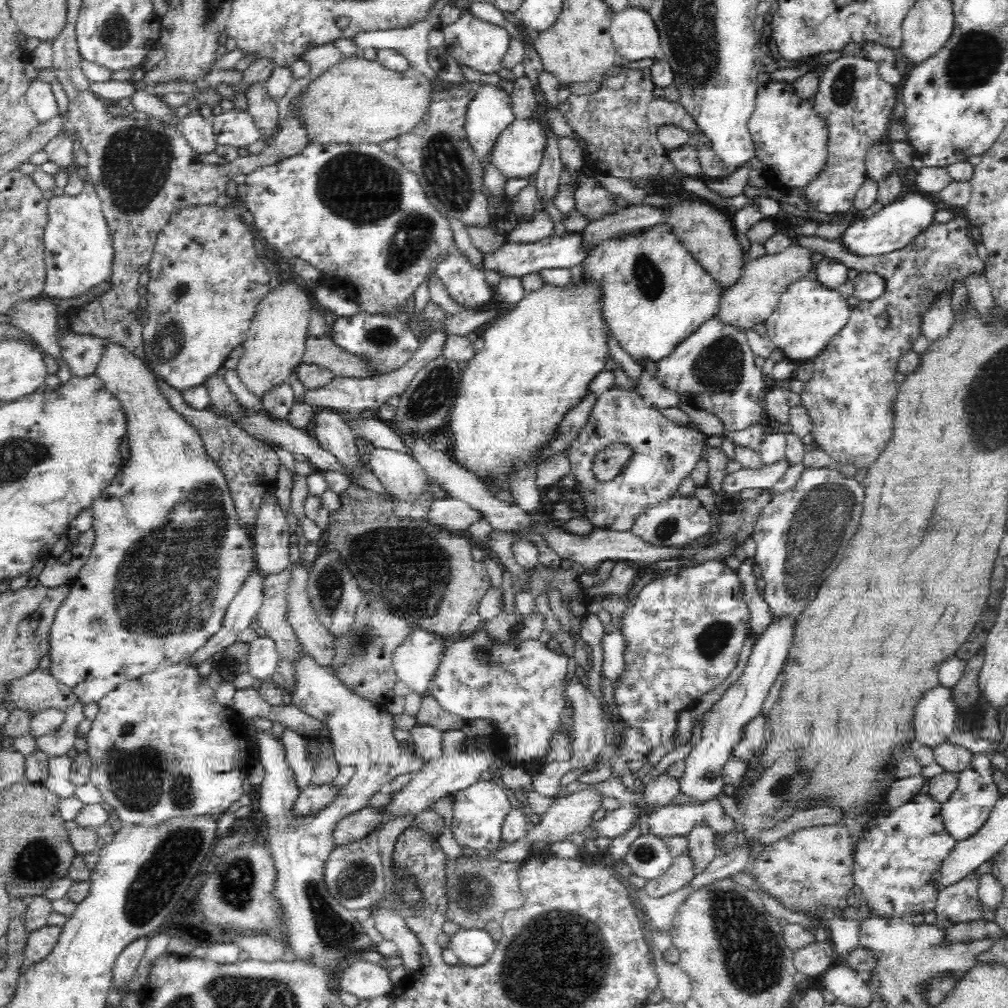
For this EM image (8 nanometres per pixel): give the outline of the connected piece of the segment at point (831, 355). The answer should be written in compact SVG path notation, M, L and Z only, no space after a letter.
M962 217L954 218L946 224L930 225L908 246L880 256L856 255L850 253L840 241L828 241L816 235L806 236L799 232L794 234L794 238L798 245L808 247L812 252L820 252L824 257L836 259L857 272L875 272L886 282L885 291L880 298L871 302L860 301L851 309L851 315L844 328L814 358L815 372L804 382L800 392L801 404L798 405L806 409L808 417L812 420L812 430L809 434L814 440L814 445L818 447L816 449L826 453L838 468L868 468L872 462L876 462L876 458L886 448L892 436L893 407L897 402L899 390L899 382L895 380L896 362L902 354L911 352L912 342L921 336L922 314L930 308L930 304L938 296L938 290L952 291L952 284L956 280L964 283L968 274L983 274L985 263L976 255L977 242L972 238L969 221Z

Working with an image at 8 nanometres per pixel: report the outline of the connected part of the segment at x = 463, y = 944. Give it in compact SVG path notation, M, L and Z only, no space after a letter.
M460 929L451 938L450 949L458 957L459 964L466 966L482 966L495 950L495 940L484 929Z

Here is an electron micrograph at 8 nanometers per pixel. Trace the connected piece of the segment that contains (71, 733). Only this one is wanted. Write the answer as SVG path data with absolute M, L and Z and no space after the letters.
M76 701L66 712L65 721L58 730L35 738L34 750L42 751L48 758L64 756L76 740L76 726L80 720L84 720L82 713L84 707L80 701Z

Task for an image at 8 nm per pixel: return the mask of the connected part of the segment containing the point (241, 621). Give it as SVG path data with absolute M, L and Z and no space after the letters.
M256 568L248 576L246 582L241 586L239 593L232 599L229 604L228 610L224 615L224 620L221 629L206 642L204 646L201 646L196 652L187 660L188 665L196 666L198 668L205 660L211 659L214 654L228 648L231 644L236 643L236 636L240 632L244 632L246 628L253 626L252 620L256 618L259 608L263 603L263 582L265 577L257 572Z

